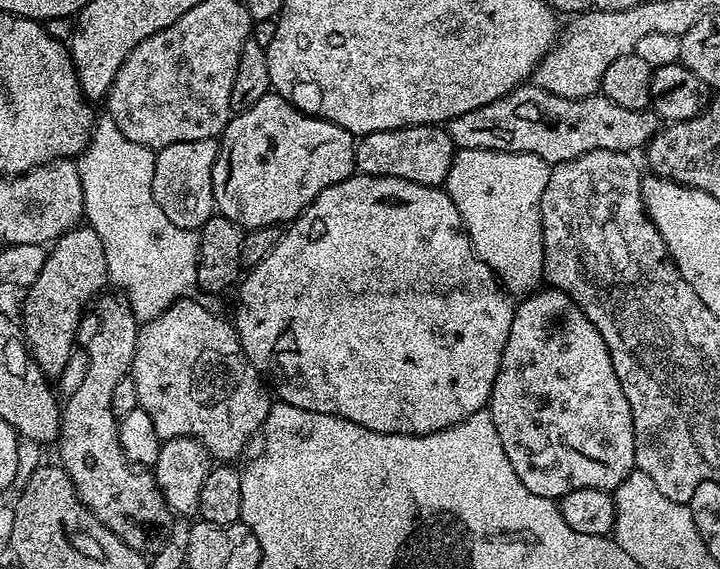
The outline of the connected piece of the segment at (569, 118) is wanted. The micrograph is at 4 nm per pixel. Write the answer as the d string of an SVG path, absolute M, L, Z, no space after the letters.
M523 84L486 106L449 120L446 131L458 150L496 149L499 152L530 153L555 166L590 150L634 152L638 147L645 147L663 126L663 120L651 108L628 110L610 102L602 94L587 96L586 99L558 98L535 84Z

